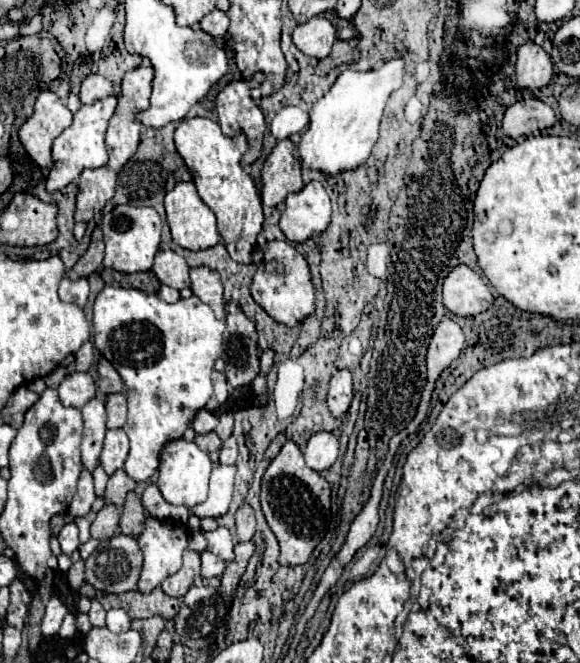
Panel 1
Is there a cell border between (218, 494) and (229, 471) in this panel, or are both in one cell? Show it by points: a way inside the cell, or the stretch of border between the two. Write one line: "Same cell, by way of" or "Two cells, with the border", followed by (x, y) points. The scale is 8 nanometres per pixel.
Same cell, by way of (226, 483)

